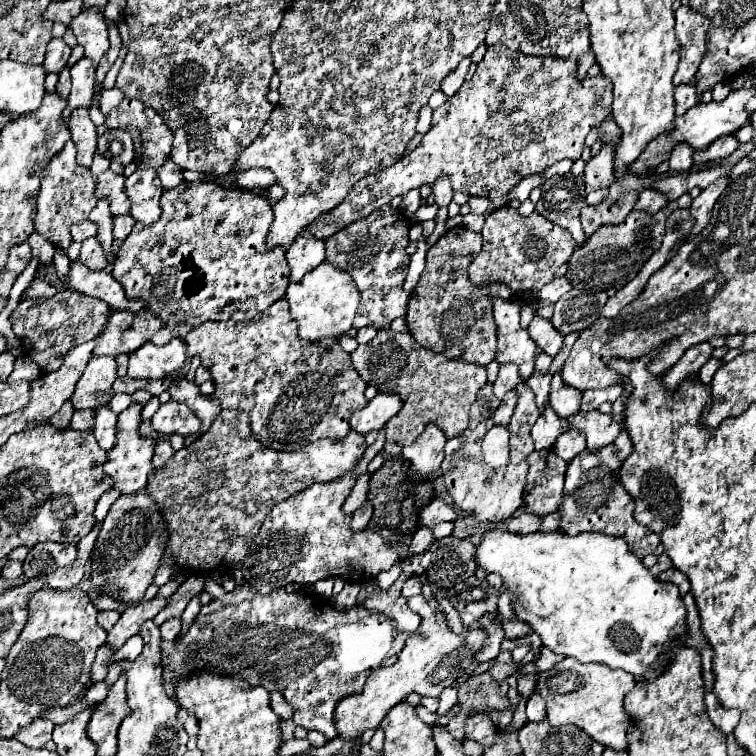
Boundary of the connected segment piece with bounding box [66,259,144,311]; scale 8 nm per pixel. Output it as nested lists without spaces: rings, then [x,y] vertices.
[[[70,261],[70,271],[66,275],[66,285],[72,287],[74,291],[92,295],[96,299],[106,301],[110,307],[114,309],[128,309],[128,311],[140,311],[144,303],[134,301],[130,303],[130,299],[126,299],[122,285],[110,275],[108,269],[104,271],[92,271],[84,265],[80,265],[80,261]]]

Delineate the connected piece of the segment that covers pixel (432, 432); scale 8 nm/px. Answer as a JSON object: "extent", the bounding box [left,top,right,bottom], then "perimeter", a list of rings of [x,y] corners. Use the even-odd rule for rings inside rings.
{"extent":[402,425,446,481],"perimeter":[[[428,425],[424,433],[414,441],[414,445],[404,447],[402,455],[408,457],[410,461],[408,469],[410,481],[428,479],[434,471],[440,469],[440,463],[444,459],[444,443],[446,443],[444,433],[436,425]]]}

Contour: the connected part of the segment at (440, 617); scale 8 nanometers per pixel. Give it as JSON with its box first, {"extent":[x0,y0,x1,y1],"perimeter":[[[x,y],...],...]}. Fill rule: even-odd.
{"extent":[334,594,488,741],"perimeter":[[[421,594],[408,597],[406,601],[408,606],[422,617],[422,623],[416,629],[416,633],[406,639],[406,645],[392,667],[376,669],[366,679],[364,691],[360,695],[344,697],[338,703],[334,713],[336,729],[346,741],[352,741],[358,733],[366,729],[376,729],[384,719],[384,715],[410,693],[438,697],[442,689],[452,685],[452,681],[456,681],[462,675],[462,671],[474,661],[474,655],[482,649],[488,637],[486,633],[472,633],[468,629],[462,633],[454,633],[452,627],[448,625],[446,615],[442,611],[432,609],[430,603]]]}

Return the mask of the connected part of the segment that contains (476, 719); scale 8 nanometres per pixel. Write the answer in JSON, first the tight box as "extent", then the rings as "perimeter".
{"extent":[466,715,496,745],"perimeter":[[[474,715],[472,719],[466,721],[466,737],[478,741],[480,745],[492,745],[496,735],[494,723],[486,715]]]}

